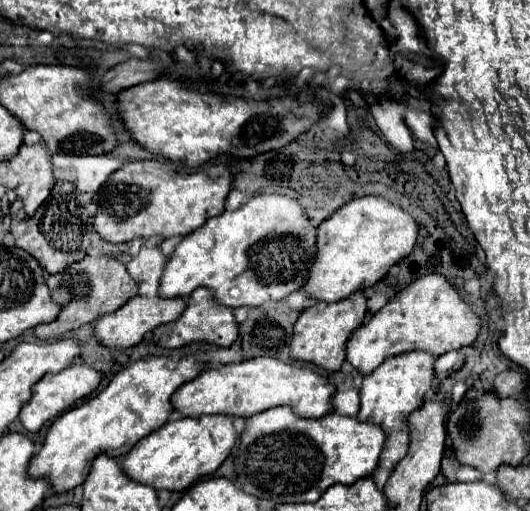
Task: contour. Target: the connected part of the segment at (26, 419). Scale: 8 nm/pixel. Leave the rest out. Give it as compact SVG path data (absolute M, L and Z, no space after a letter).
M74 363L66 369L62 369L60 373L48 373L44 375L32 389L32 399L22 407L20 411L20 421L22 425L28 429L28 431L38 431L46 421L52 421L56 419L58 415L62 415L64 411L68 411L78 399L84 399L88 397L102 381L102 375L88 367L86 363Z

